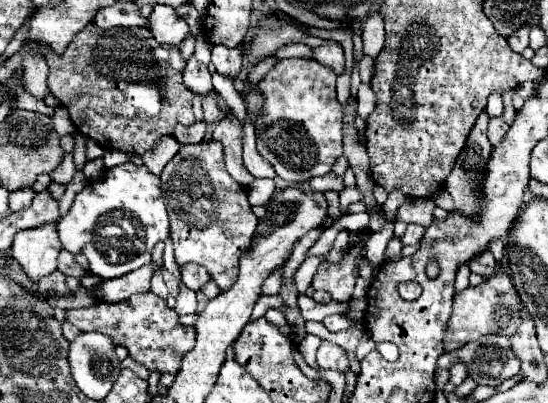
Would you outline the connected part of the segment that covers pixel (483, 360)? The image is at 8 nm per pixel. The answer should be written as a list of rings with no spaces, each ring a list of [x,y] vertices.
[[[500,335],[480,337],[478,341],[470,341],[464,347],[442,355],[438,359],[438,367],[450,369],[456,361],[464,361],[468,365],[468,377],[472,377],[478,385],[496,387],[520,373],[520,359],[514,355],[510,339]]]

